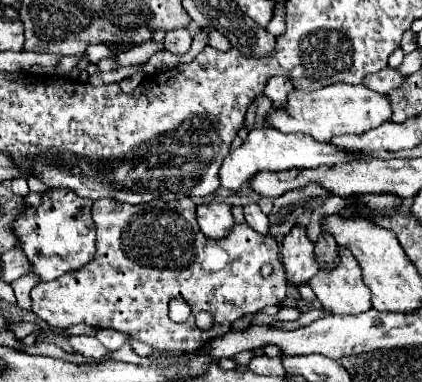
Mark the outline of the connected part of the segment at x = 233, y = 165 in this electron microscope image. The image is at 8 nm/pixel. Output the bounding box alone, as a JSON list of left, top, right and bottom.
[220,127,364,191]

